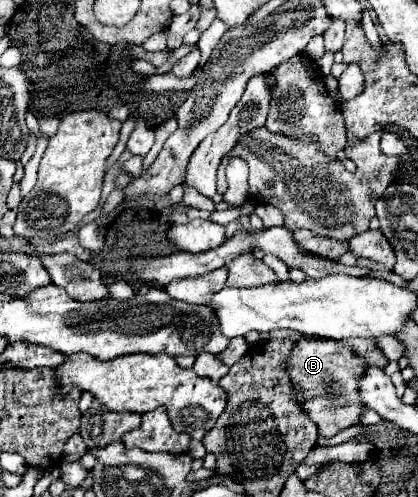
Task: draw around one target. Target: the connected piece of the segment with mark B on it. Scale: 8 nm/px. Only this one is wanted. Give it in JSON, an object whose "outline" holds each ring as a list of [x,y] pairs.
{"outline":[[[301,338],[289,358],[291,382],[305,388],[307,404],[305,414],[317,424],[319,436],[335,436],[339,430],[357,424],[363,402],[357,394],[357,376],[363,372],[367,362],[357,358],[349,346],[339,346],[333,340]]]}

